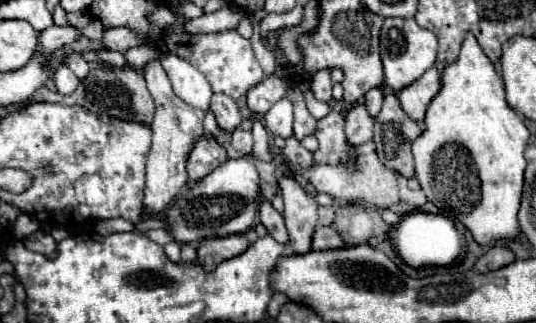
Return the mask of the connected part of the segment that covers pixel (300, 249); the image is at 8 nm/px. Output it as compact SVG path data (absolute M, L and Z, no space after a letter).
M277 170L275 176L285 200L283 216L289 232L289 248L293 254L307 254L311 252L311 238L317 226L317 202L285 170Z

